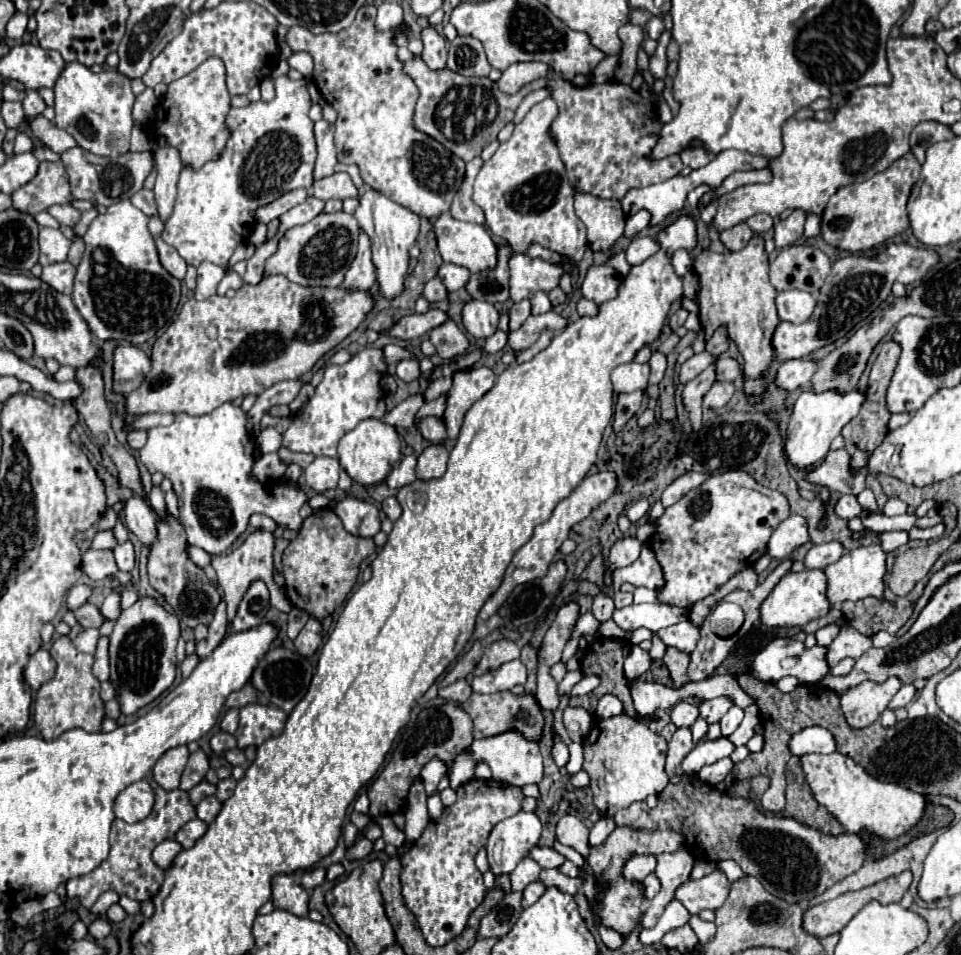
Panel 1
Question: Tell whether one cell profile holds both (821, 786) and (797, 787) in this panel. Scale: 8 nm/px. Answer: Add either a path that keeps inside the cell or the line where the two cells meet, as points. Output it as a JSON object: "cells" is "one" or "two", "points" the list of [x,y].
{"cells":"two","points":[[800,758],[807,782],[810,784],[810,789],[816,801],[828,809],[840,821],[844,826],[845,832]]}

